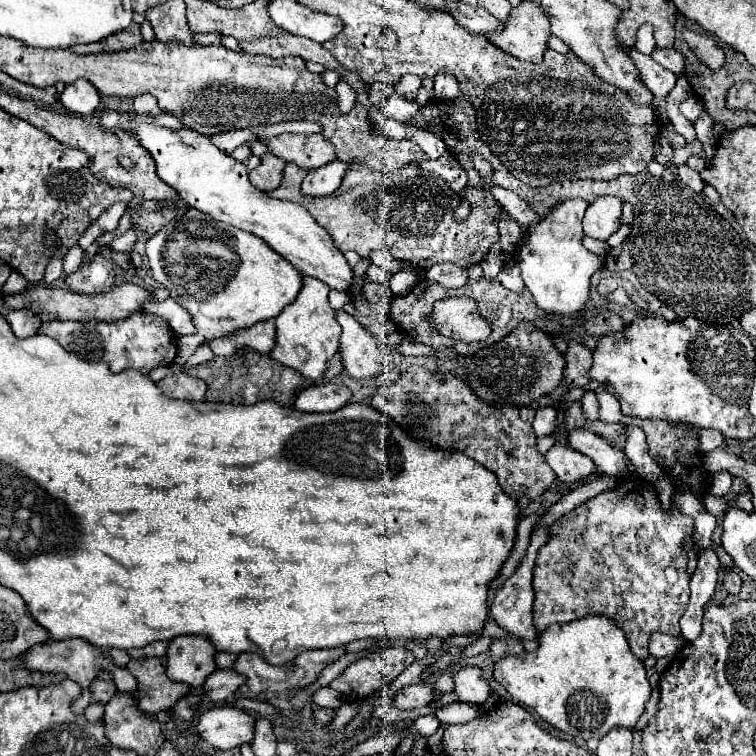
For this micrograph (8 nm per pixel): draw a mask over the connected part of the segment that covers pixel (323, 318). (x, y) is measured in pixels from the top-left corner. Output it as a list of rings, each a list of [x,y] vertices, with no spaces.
[[[304,275],[304,287],[294,303],[290,303],[276,317],[276,347],[270,357],[286,367],[296,369],[310,381],[320,381],[328,369],[328,359],[338,351],[340,345],[340,325],[336,321],[336,311],[328,303],[330,287],[314,277]]]

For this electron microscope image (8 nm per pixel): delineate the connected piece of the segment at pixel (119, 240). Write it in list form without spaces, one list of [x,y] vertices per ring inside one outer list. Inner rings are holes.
[[[134,225],[121,237],[114,238],[109,247],[116,252],[131,252],[137,240]]]

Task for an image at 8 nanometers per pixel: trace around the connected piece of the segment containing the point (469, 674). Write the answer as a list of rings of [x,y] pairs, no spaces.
[[[464,667],[452,675],[454,695],[460,703],[484,703],[490,695],[490,685],[482,679],[480,667]]]

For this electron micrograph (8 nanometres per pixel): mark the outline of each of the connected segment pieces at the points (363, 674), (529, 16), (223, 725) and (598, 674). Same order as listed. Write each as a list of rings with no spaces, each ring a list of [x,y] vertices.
[[[392,647],[376,651],[370,657],[358,659],[338,675],[330,687],[342,691],[344,695],[356,695],[364,699],[372,695],[382,685],[392,683],[408,665],[414,663],[414,653],[408,647]]]
[[[524,1],[520,7],[512,9],[510,21],[504,23],[504,29],[486,35],[502,51],[530,63],[542,63],[544,53],[548,51],[550,17],[544,7],[536,1]]]
[[[212,707],[198,715],[194,733],[218,749],[232,749],[254,739],[256,719],[236,707]]]
[[[590,615],[576,619],[564,625],[550,625],[540,635],[540,647],[534,653],[522,653],[520,657],[504,657],[494,665],[496,681],[512,695],[512,699],[526,709],[534,711],[544,723],[554,729],[578,737],[578,739],[602,739],[614,727],[634,729],[640,715],[646,711],[646,703],[650,699],[650,683],[646,677],[646,669],[634,653],[630,653],[628,641],[608,617]]]

